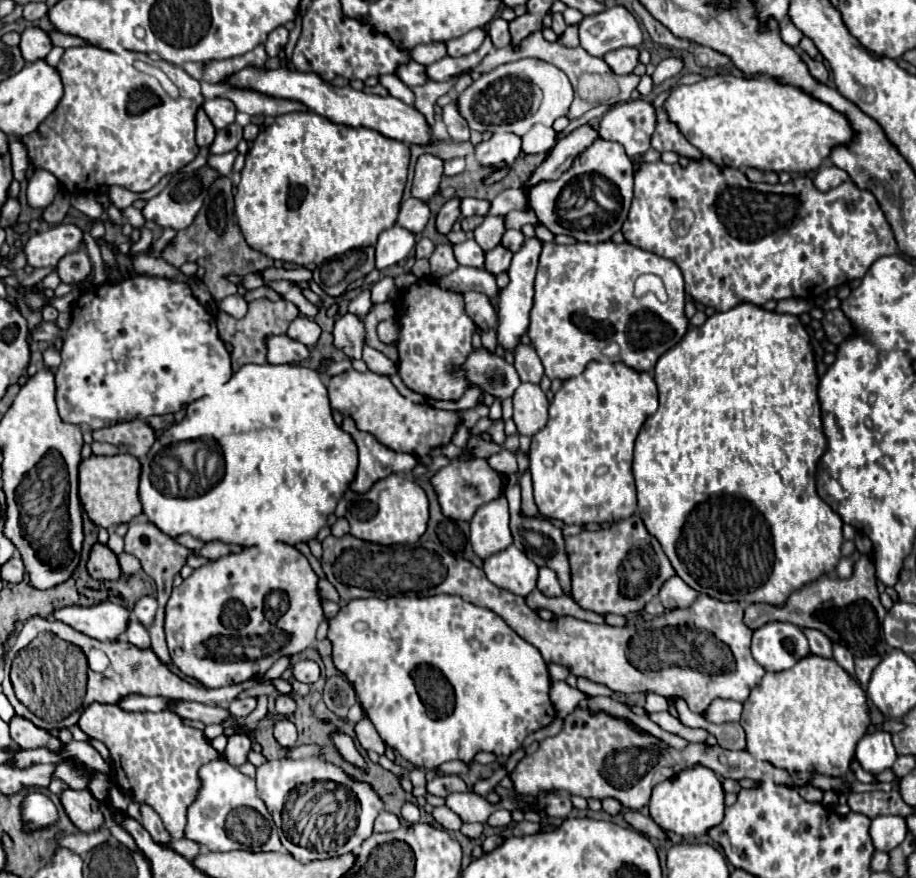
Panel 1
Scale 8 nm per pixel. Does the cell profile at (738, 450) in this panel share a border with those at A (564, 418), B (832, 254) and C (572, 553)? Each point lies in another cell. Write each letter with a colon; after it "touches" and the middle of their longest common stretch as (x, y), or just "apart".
A: touches (637, 436)
B: touches (738, 304)
C: touches (658, 542)

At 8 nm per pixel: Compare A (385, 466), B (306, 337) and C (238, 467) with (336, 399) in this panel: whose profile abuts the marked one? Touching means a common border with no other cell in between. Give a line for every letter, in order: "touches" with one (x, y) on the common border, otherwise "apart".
A: touches (378, 440)
B: apart
C: touches (328, 395)

